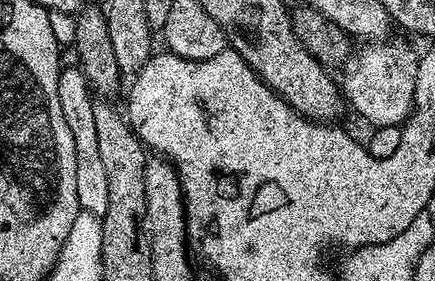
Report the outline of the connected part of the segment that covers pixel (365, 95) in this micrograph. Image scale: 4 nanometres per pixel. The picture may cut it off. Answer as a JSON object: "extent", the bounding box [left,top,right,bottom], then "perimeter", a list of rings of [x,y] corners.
{"extent":[342,41,417,128],"perimeter":[[[368,41],[342,68],[342,95],[373,128],[395,127],[412,114],[416,101],[417,60],[393,41]]]}

